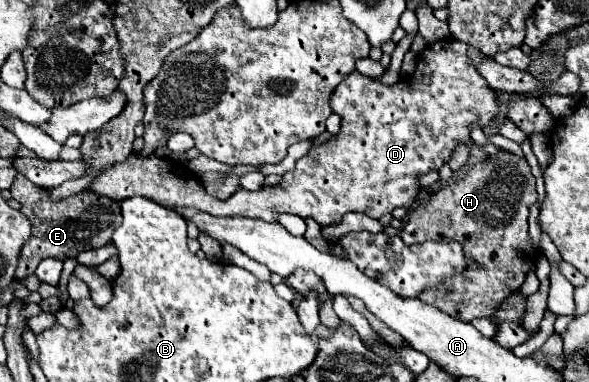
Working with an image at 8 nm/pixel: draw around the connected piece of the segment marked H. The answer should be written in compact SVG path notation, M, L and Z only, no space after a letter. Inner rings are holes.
M499 149L497 155L491 155L485 161L465 165L463 175L459 175L455 183L445 185L429 201L425 201L425 205L419 205L415 211L411 211L407 225L399 233L407 245L423 241L457 241L463 245L465 251L467 267L463 269L463 273L447 277L439 287L421 291L419 299L465 323L469 323L475 317L489 317L515 287L521 287L521 283L525 281L525 273L533 267L537 259L537 253L527 233L529 207L535 201L537 201L535 177L525 157Z

